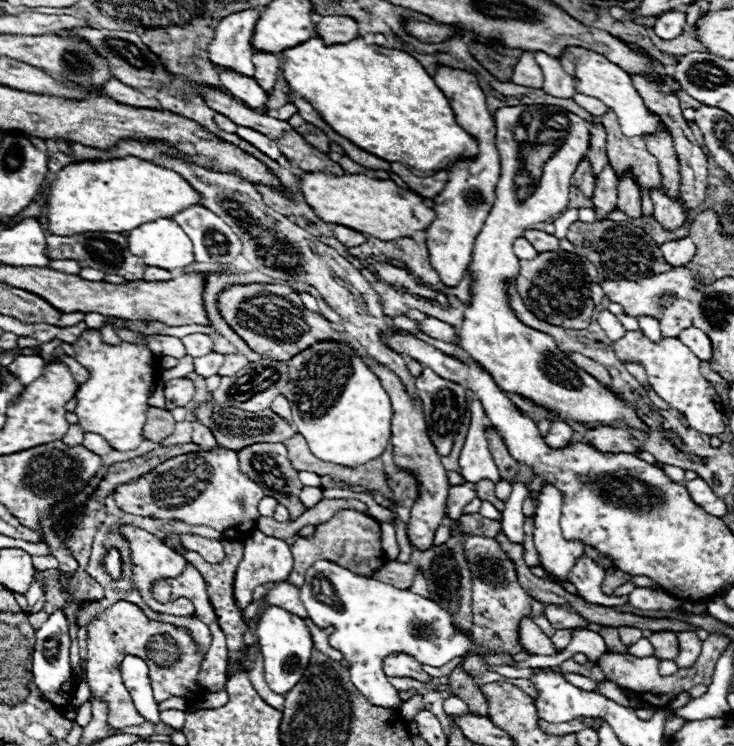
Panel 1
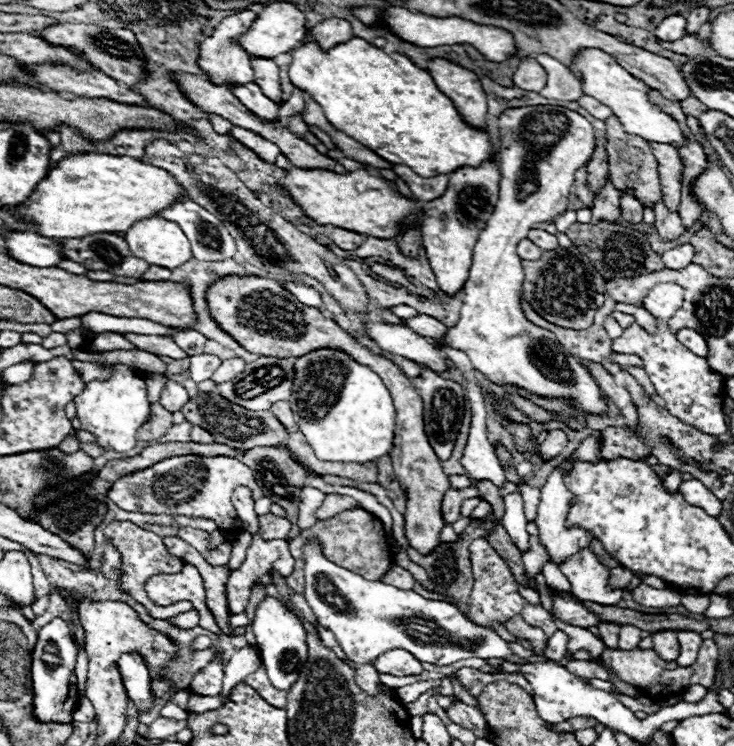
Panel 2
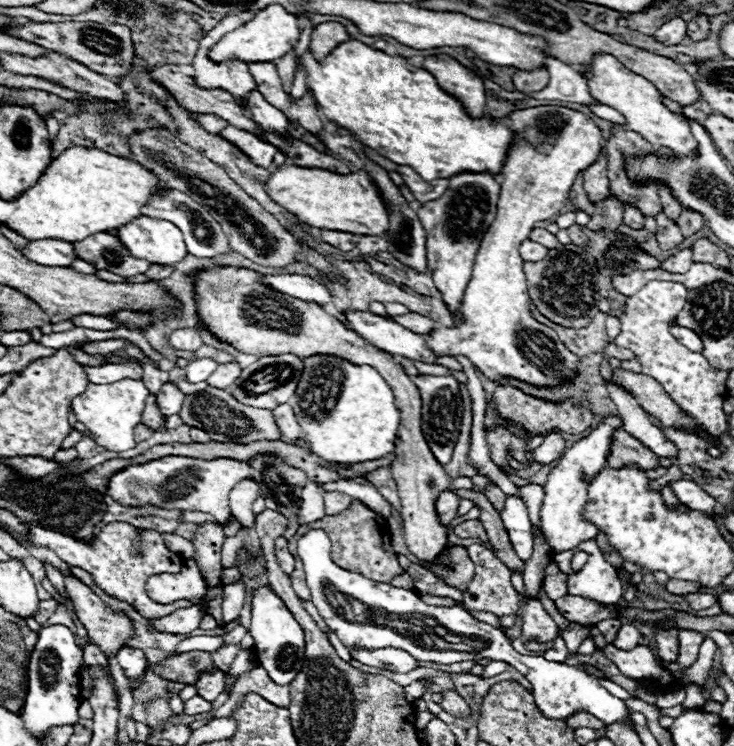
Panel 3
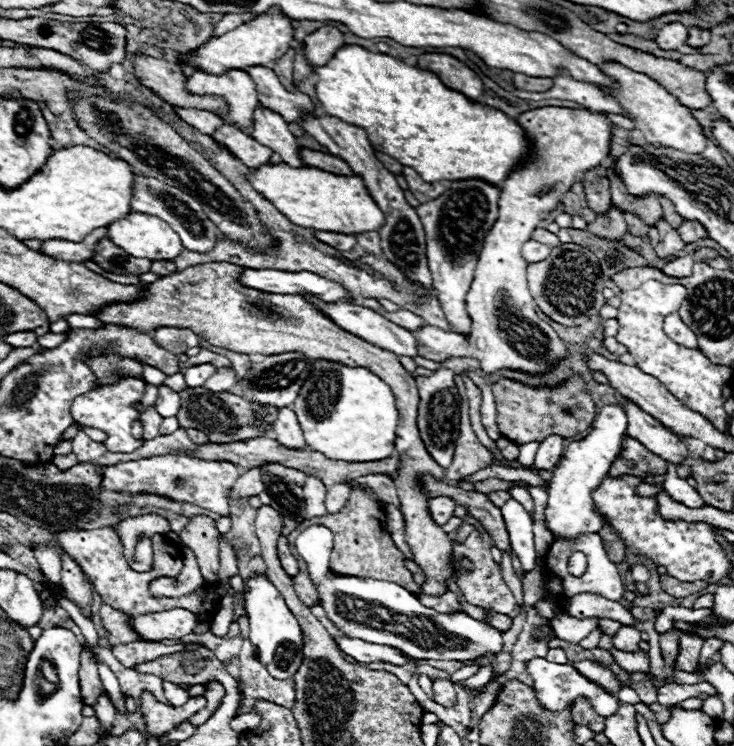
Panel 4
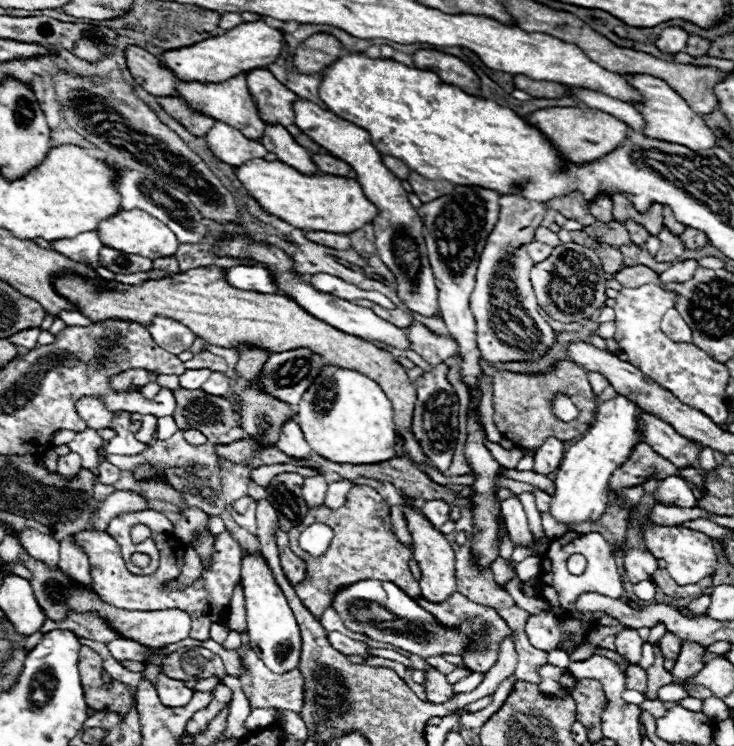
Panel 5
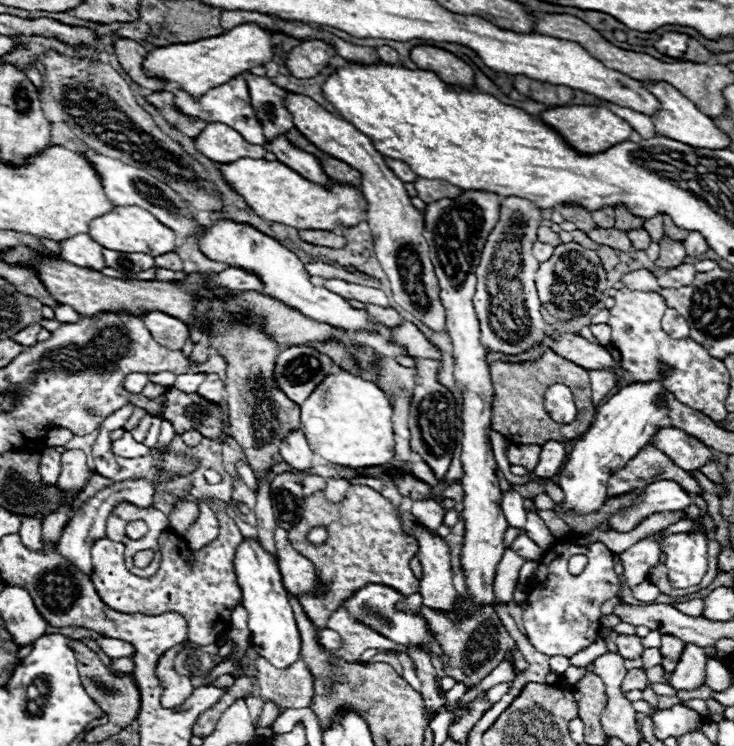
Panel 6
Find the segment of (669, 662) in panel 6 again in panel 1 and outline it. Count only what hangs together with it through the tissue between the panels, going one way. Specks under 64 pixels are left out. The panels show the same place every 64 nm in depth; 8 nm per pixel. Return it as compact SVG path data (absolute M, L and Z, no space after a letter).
M654 632L650 638L654 648L654 656L660 660L674 660L678 656L678 640L676 632Z

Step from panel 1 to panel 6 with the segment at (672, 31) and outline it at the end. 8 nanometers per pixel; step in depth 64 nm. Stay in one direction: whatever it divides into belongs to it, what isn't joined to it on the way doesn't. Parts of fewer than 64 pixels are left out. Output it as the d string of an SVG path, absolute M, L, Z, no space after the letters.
M664 32L660 36L660 40L654 44L654 48L666 56L672 56L672 58L678 58L686 52L686 46L688 46L688 38L686 34L680 34L680 32Z

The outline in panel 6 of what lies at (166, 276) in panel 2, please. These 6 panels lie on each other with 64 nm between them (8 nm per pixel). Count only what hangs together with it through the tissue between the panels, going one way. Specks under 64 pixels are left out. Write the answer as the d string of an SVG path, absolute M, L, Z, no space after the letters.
M168 252L166 256L154 258L154 264L158 268L166 268L166 270L174 270L174 272L182 270L182 260L180 260L180 256L176 252Z

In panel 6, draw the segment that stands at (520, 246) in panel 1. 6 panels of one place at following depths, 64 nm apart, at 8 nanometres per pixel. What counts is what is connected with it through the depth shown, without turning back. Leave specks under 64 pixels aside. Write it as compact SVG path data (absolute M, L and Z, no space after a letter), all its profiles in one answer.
M536 242L536 244L532 246L532 254L534 254L534 258L536 258L538 262L542 262L542 260L548 260L548 258L552 256L552 252L554 252L554 248L550 248L550 244Z

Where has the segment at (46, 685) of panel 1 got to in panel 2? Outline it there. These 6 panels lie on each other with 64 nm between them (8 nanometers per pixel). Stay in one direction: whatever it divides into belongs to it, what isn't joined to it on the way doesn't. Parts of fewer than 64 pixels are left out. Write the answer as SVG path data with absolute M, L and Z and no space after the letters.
M54 618L42 630L38 630L38 642L32 652L32 686L34 686L34 714L42 722L72 722L72 710L78 702L76 686L76 646L70 636L70 628L62 618Z

